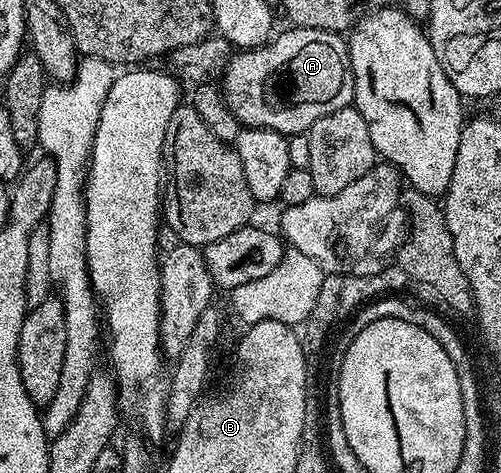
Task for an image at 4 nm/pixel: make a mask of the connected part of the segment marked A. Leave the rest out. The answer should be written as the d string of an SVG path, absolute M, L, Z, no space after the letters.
M291 26L288 29L288 32L280 36L278 33L259 48L236 51L221 72L221 91L229 110L233 110L240 125L268 128L291 138L294 132L306 133L313 122L317 122L317 118L325 118L325 114L333 114L333 110L348 107L355 99L355 79L347 53L347 40L340 33L326 32L323 28Z

